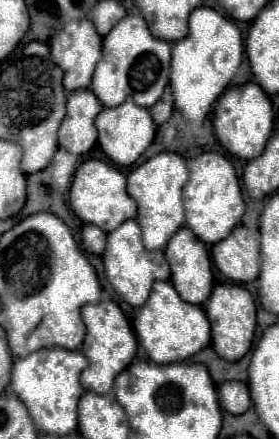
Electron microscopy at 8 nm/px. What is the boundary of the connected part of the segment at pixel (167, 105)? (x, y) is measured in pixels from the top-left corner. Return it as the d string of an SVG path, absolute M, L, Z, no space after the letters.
M169 85L165 87L163 97L149 111L151 111L151 115L153 115L153 119L155 119L157 125L165 123L171 117L171 113L173 113L173 95L171 95L171 87Z

